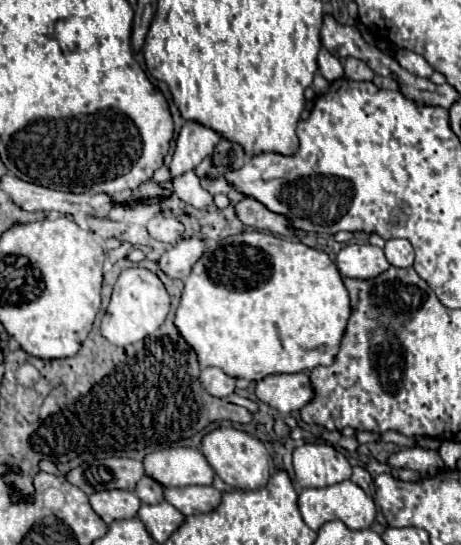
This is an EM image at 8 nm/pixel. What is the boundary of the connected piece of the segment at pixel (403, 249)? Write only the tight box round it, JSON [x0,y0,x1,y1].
[385,239,415,267]

